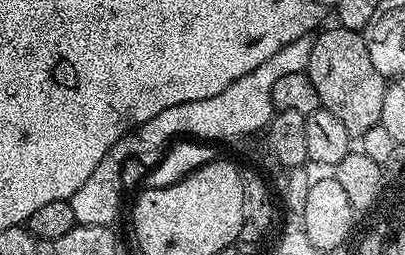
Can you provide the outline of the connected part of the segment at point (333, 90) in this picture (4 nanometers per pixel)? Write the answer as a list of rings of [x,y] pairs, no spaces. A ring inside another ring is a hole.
[[[342,27],[334,28],[324,28],[312,40],[306,75],[313,87],[317,87],[320,106],[337,115],[337,119],[345,123],[345,131],[352,135],[362,135],[369,131],[369,127],[379,124],[381,103],[386,101],[385,91],[389,81],[381,75],[381,71],[377,71],[377,67],[373,67],[373,59],[369,59],[362,32]]]

